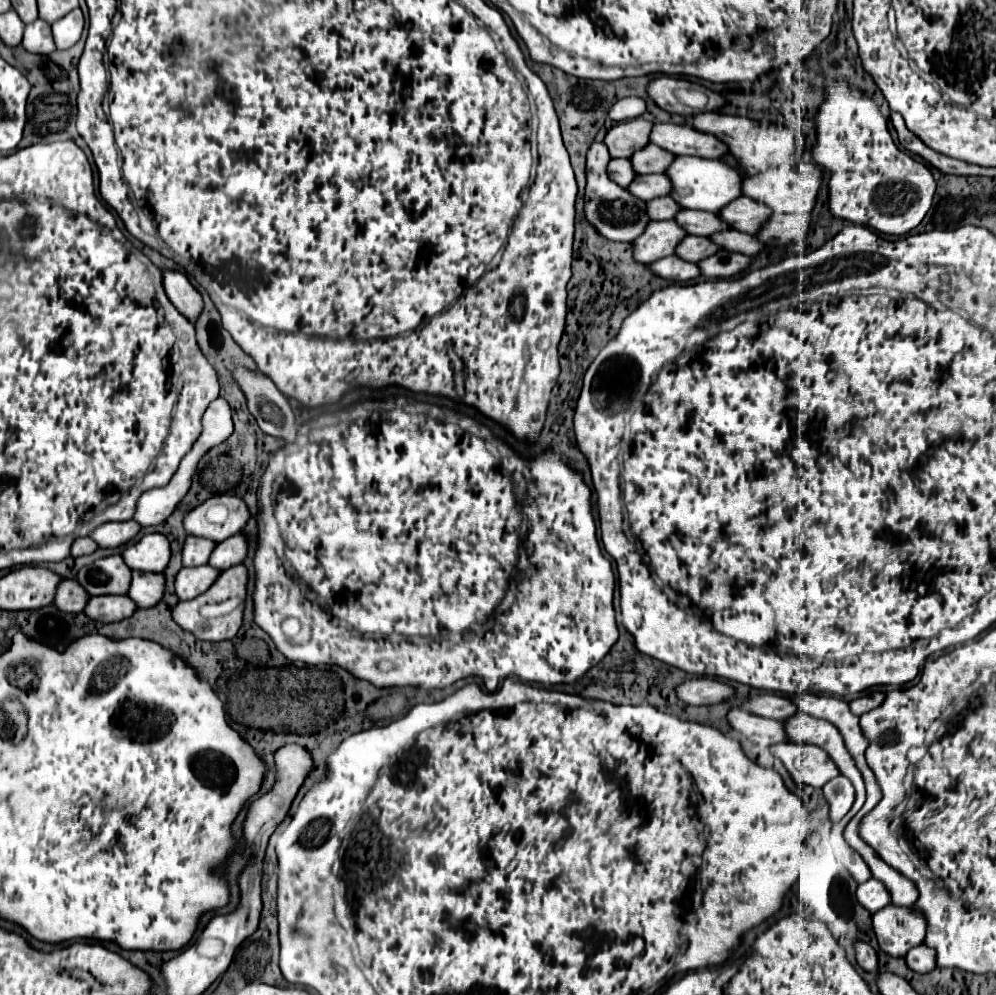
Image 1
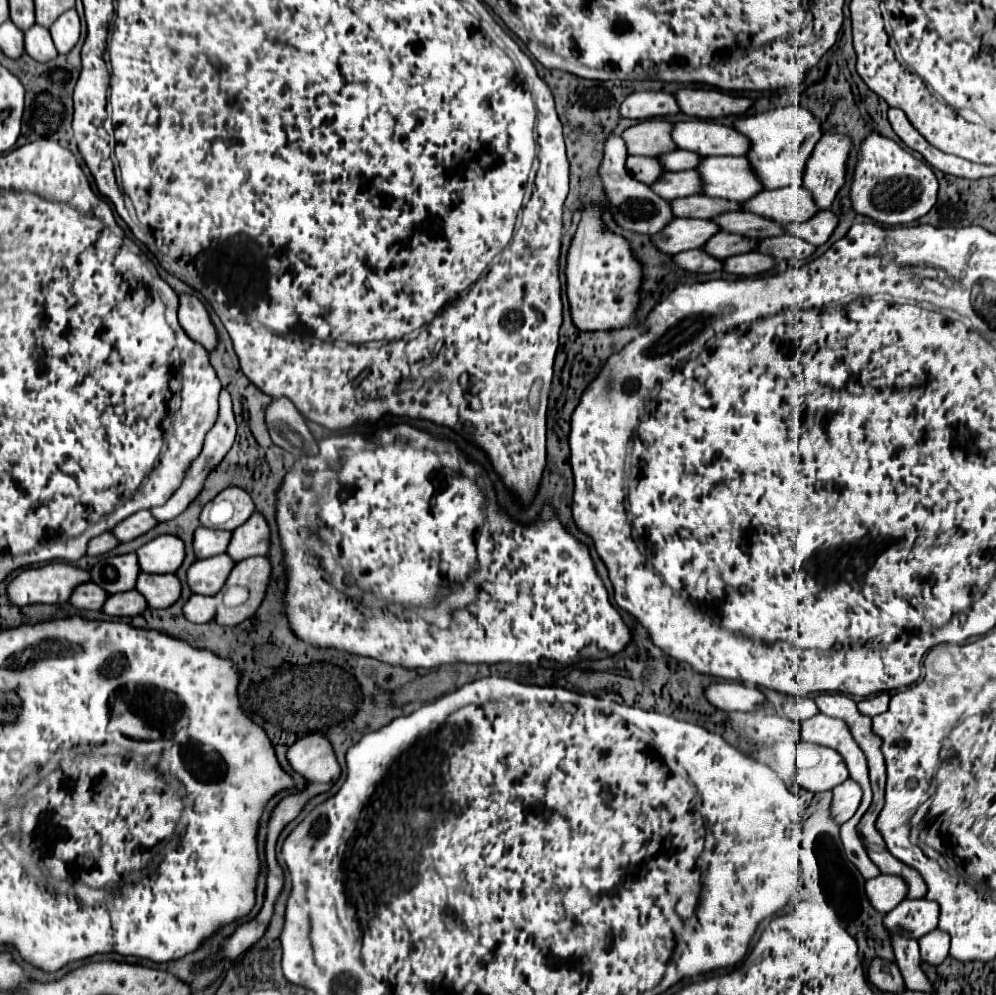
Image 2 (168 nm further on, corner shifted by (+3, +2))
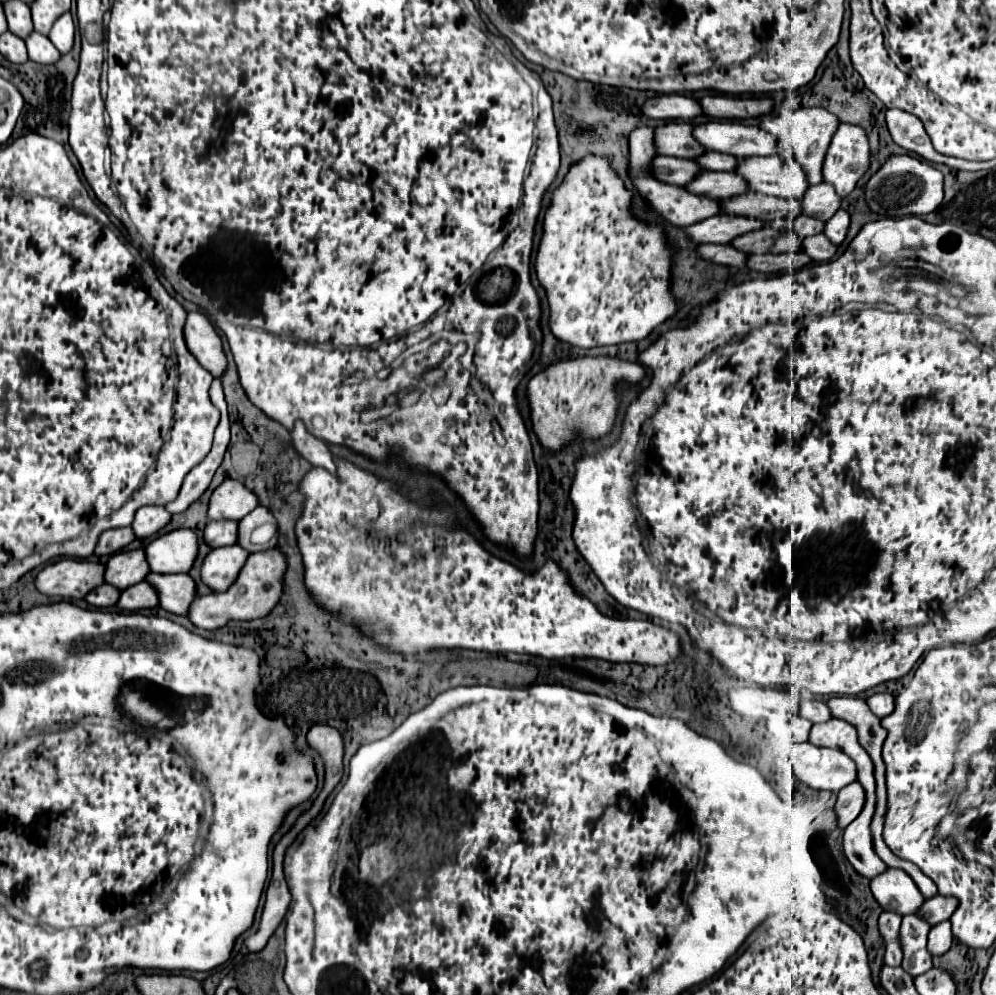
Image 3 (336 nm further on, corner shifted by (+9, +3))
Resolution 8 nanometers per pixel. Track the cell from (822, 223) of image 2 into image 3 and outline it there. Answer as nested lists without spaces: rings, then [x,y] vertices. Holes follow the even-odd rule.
[[[839,209],[829,221],[825,221],[823,235],[825,235],[831,243],[839,245],[839,243],[845,239],[845,235],[847,235],[847,227],[849,227],[849,213],[843,211],[843,209]]]

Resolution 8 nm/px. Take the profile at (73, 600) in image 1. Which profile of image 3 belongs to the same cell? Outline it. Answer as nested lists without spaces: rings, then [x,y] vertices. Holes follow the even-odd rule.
[[[103,583],[103,585],[99,585],[97,589],[89,591],[89,593],[85,595],[85,601],[87,601],[89,605],[93,605],[93,607],[113,607],[113,605],[117,603],[117,599],[119,599],[119,593],[121,593],[121,591],[117,591],[113,585]]]

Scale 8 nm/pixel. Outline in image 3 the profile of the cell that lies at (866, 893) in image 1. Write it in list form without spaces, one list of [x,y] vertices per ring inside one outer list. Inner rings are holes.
[[[887,869],[871,879],[871,893],[883,911],[897,911],[907,915],[917,911],[925,901],[913,879],[903,869]]]

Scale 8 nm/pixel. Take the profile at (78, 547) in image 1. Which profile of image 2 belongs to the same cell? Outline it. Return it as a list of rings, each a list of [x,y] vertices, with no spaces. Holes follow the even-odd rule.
[[[103,532],[103,534],[95,536],[95,538],[89,542],[87,556],[99,556],[99,554],[107,554],[107,552],[111,552],[111,550],[113,550],[117,544],[119,544],[119,540],[113,536],[113,532]]]

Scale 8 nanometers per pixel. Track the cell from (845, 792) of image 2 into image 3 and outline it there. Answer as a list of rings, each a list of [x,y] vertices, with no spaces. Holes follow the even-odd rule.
[[[857,781],[849,783],[847,787],[843,787],[837,793],[837,803],[835,803],[837,825],[841,829],[845,829],[861,813],[863,803],[865,803],[865,791],[863,791],[863,787]]]

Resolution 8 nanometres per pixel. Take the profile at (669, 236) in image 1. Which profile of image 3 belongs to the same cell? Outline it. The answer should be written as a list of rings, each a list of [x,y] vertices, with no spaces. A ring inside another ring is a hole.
[[[713,215],[685,227],[685,235],[693,243],[731,243],[737,235],[765,227],[763,221],[731,215]]]

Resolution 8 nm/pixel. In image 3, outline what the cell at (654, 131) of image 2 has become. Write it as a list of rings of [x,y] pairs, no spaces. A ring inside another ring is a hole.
[[[667,123],[667,125],[655,127],[653,145],[657,155],[693,159],[705,153],[705,149],[693,139],[689,123]]]

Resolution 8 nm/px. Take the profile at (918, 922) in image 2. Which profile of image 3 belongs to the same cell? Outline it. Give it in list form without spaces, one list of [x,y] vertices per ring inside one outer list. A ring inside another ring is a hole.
[[[935,895],[935,897],[927,899],[919,907],[917,917],[925,919],[929,925],[937,925],[937,923],[949,919],[949,915],[953,913],[953,907],[957,907],[957,901],[955,899],[947,899],[943,895]]]

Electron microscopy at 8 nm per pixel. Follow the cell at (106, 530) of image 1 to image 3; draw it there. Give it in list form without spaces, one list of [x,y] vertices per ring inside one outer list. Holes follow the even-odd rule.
[[[141,507],[135,513],[135,519],[131,523],[133,533],[143,539],[143,537],[151,537],[155,535],[159,529],[165,527],[165,523],[169,523],[171,515],[165,511],[165,507]]]

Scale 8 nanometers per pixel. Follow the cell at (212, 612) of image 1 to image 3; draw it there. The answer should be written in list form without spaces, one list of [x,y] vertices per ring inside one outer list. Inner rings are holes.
[[[277,549],[251,553],[245,561],[243,569],[239,571],[235,583],[225,593],[211,593],[195,597],[189,607],[189,621],[199,629],[219,629],[227,621],[249,621],[265,617],[281,597],[281,581],[285,573],[285,557]]]

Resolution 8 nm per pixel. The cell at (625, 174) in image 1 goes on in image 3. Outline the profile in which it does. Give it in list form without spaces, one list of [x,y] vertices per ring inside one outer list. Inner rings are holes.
[[[657,155],[649,163],[649,171],[655,179],[669,183],[669,185],[685,185],[697,171],[701,171],[693,161],[689,159],[677,159],[677,157],[663,157]]]

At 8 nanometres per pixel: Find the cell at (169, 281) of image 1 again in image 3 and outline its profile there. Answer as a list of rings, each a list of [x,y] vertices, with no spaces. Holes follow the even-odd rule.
[[[189,311],[185,321],[185,343],[195,359],[213,375],[221,377],[227,367],[227,359],[221,347],[221,337],[209,323],[209,319],[199,311]]]

